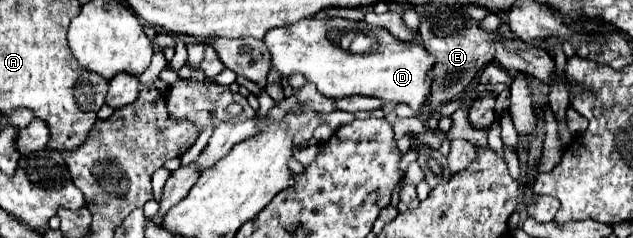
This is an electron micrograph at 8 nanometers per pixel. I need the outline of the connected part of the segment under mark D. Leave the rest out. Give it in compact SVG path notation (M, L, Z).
M304 18L296 24L270 30L264 36L266 48L272 54L272 68L282 76L302 72L320 94L328 98L344 96L372 96L384 102L408 104L418 112L430 98L432 78L428 70L434 66L434 58L424 46L416 42L398 42L382 26L366 26L366 22L342 20L342 18Z

